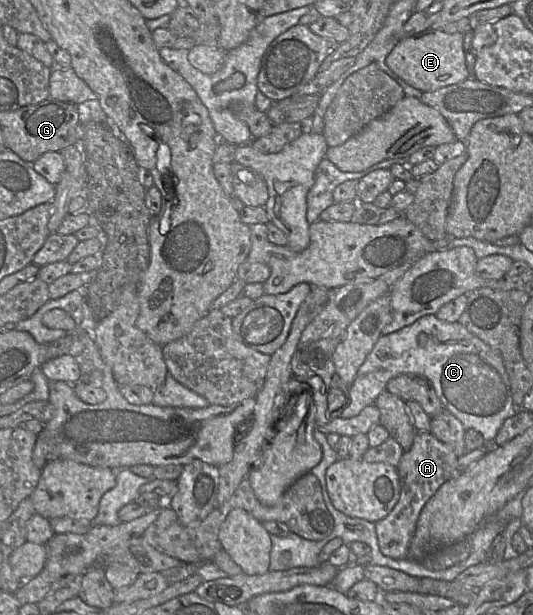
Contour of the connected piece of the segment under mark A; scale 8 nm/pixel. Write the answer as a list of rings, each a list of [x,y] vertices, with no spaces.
[[[417,431],[411,447],[404,451],[396,466],[400,482],[399,500],[392,511],[375,523],[380,551],[396,560],[406,559],[419,514],[426,502],[437,490],[455,476],[458,456],[447,444],[439,441],[431,432]]]

